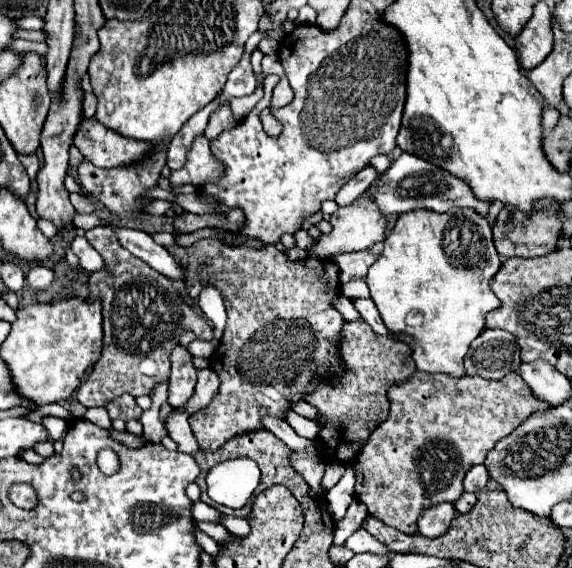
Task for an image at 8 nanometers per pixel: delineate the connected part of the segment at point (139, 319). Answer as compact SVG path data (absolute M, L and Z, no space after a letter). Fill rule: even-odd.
M111 226L89 230L87 240L103 256L105 268L91 274L87 300L101 300L103 306L103 354L93 366L85 384L77 390L77 400L83 406L105 406L119 394L151 394L157 384L169 380L169 354L179 344L179 336L191 330L197 338L211 340L213 328L203 316L187 304L181 294L171 292L171 280L155 272L147 262L129 254L119 242Z

